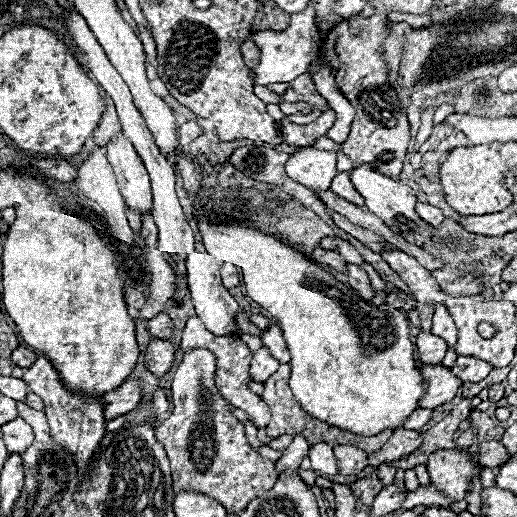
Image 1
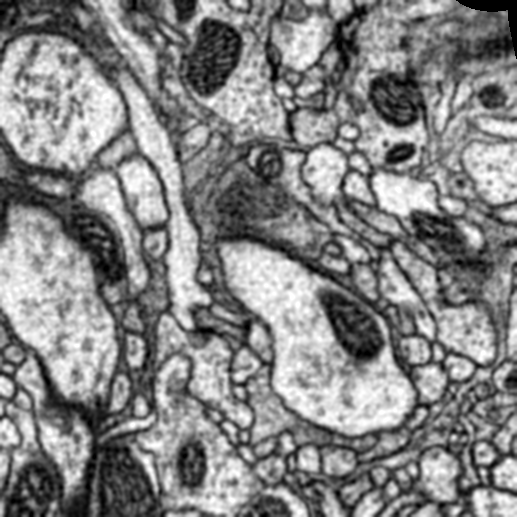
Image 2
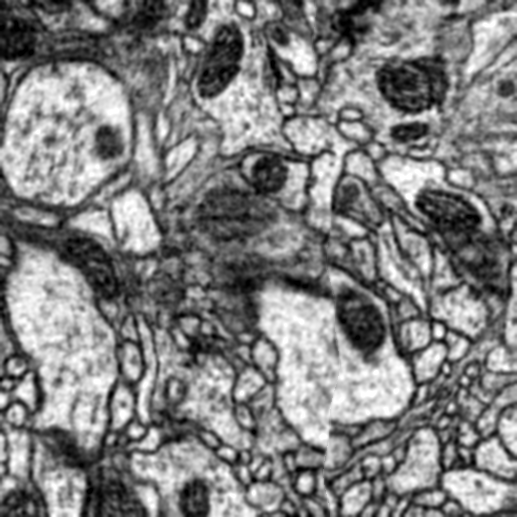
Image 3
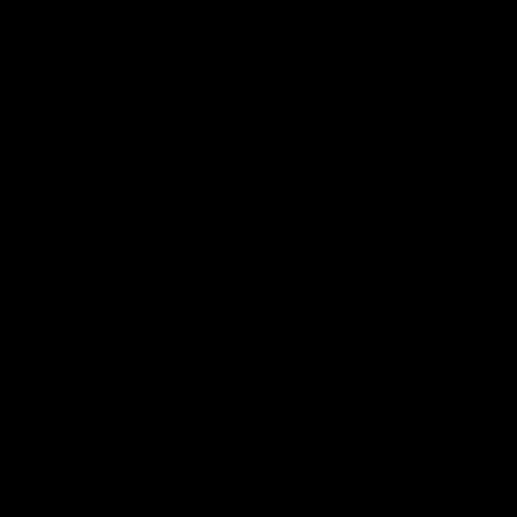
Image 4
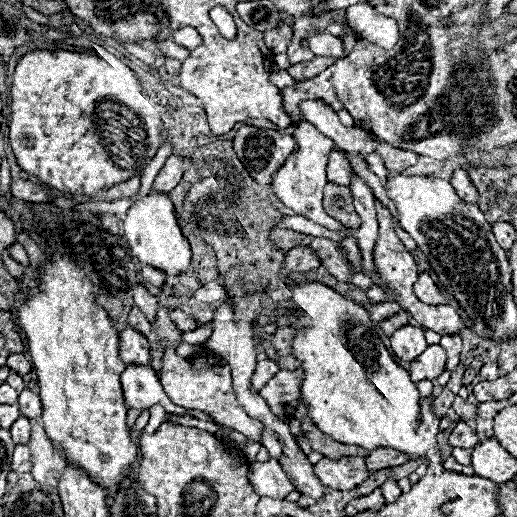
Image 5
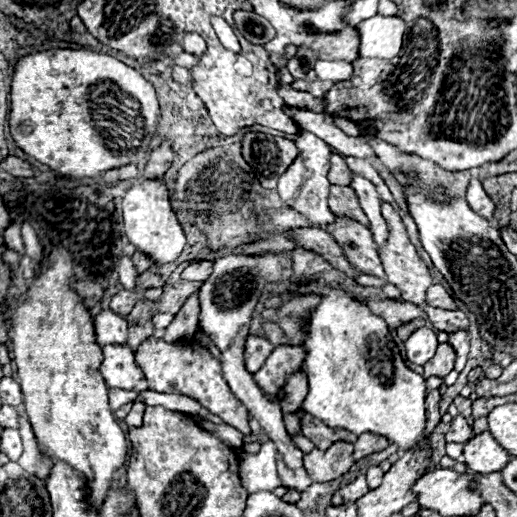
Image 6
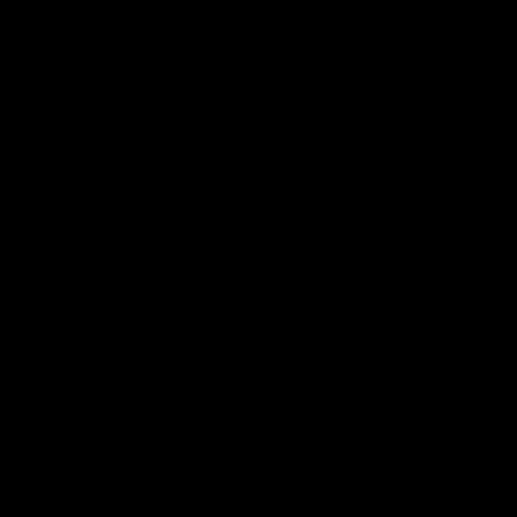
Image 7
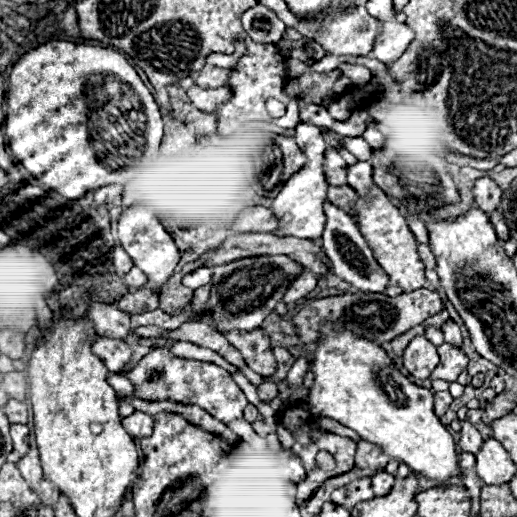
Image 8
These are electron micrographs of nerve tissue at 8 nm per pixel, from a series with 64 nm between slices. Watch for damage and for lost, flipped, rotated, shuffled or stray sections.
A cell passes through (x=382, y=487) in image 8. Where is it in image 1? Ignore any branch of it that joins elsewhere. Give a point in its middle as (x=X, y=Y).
(x=387, y=474)

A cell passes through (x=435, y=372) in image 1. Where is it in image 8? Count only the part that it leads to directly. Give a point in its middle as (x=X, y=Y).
(x=454, y=361)

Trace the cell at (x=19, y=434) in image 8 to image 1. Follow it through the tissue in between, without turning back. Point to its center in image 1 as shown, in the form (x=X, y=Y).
(x=11, y=479)

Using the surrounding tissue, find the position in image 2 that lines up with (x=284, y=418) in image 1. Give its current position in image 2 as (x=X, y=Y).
(x=268, y=421)

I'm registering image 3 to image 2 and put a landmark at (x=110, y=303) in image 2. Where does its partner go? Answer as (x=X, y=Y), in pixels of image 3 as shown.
(x=112, y=317)

